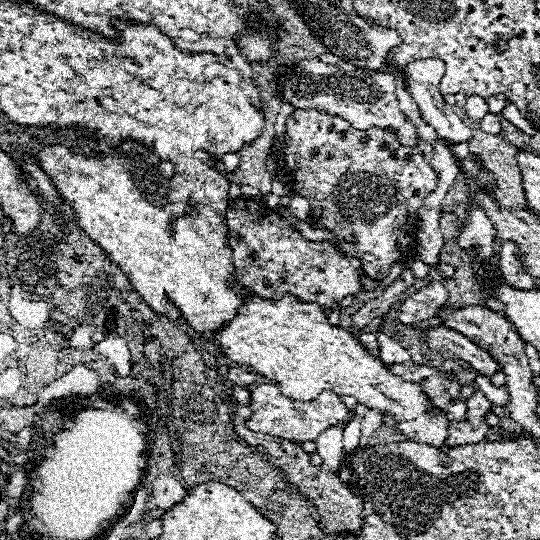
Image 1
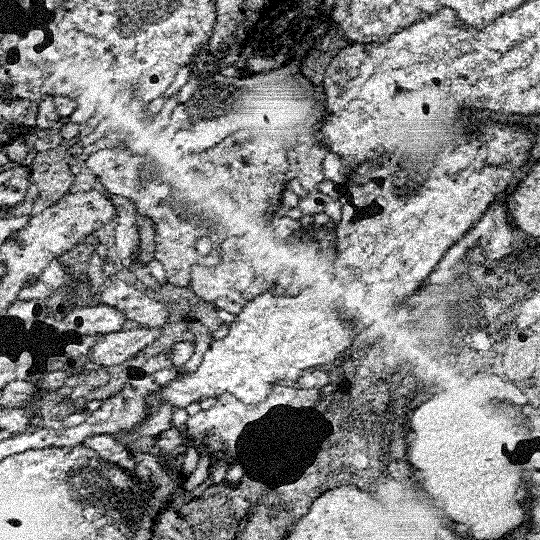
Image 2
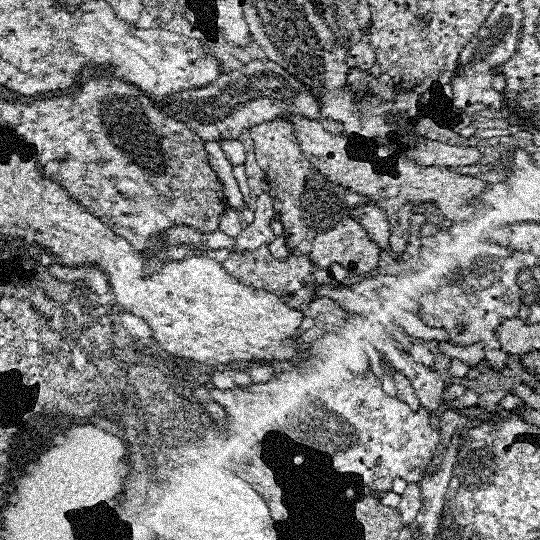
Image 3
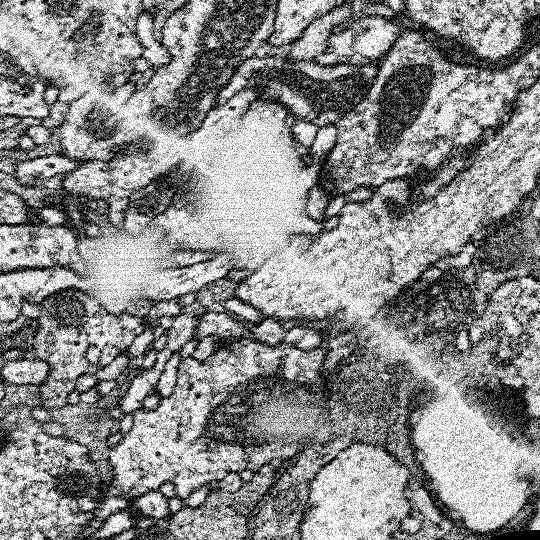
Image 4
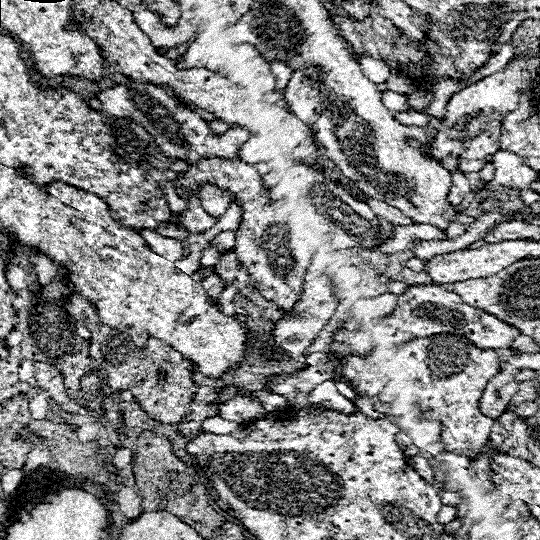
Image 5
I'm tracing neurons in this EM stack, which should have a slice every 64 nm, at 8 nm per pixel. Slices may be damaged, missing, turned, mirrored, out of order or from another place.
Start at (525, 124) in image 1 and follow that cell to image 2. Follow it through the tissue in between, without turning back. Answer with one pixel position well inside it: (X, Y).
(46, 116)

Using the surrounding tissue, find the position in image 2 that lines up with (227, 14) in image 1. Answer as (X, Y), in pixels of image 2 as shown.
(333, 7)

